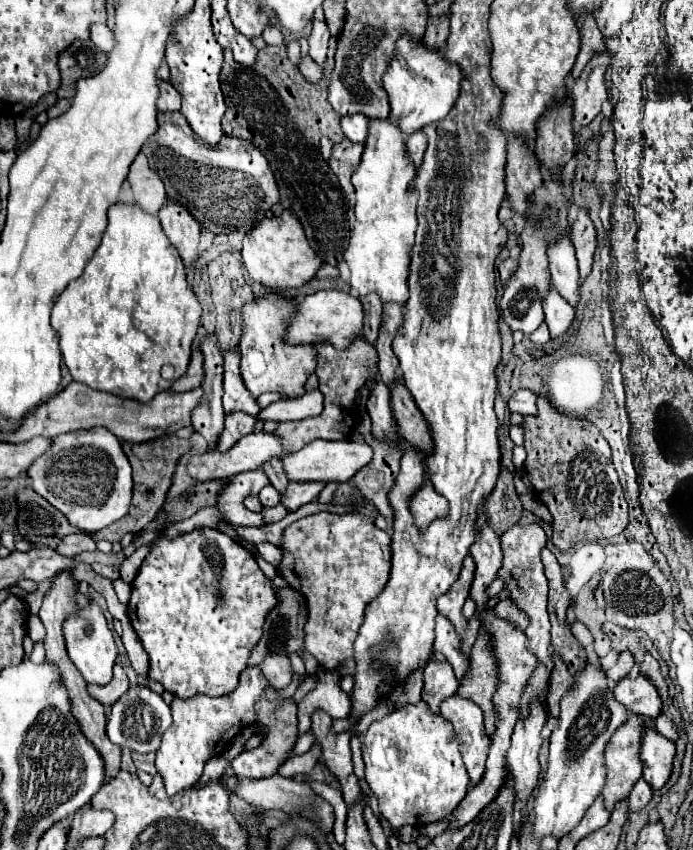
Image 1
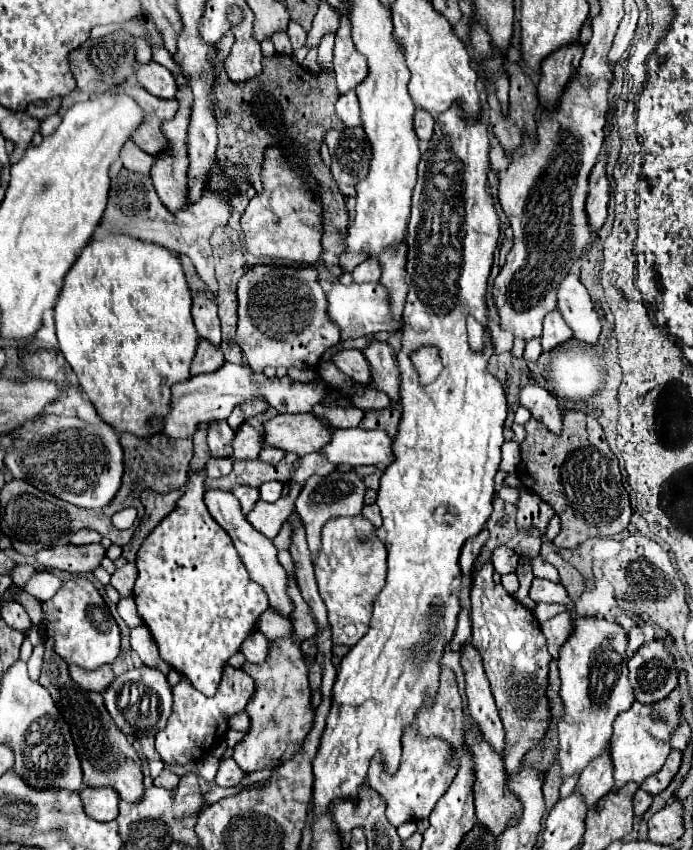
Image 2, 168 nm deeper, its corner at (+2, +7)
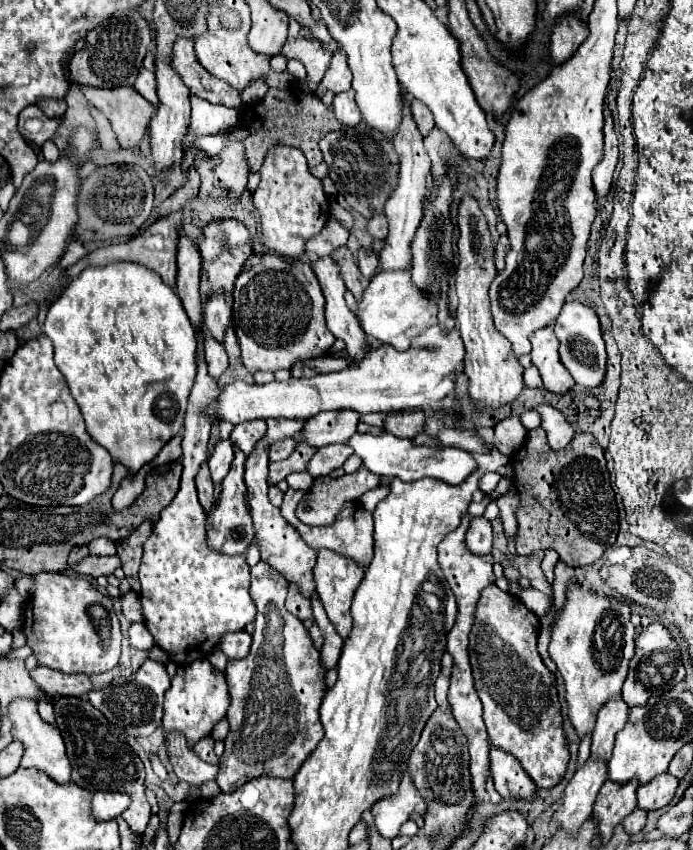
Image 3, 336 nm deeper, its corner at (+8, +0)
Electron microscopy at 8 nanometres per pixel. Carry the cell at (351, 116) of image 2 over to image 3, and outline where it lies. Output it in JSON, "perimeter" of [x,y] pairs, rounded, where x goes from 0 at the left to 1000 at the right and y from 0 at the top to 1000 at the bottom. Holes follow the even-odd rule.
{"perimeter":[[[509,105],[483,112],[483,116],[481,116],[481,131],[483,131],[486,140],[495,147],[506,149],[506,147],[515,147],[521,142],[521,133],[518,133],[518,126],[512,121],[512,107]]]}

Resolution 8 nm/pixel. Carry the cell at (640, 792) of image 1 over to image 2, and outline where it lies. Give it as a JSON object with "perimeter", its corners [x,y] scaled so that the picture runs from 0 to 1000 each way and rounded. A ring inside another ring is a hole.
{"perimeter":[[[919,929],[916,936],[913,936],[913,951],[916,951],[916,958],[919,958],[919,960],[931,958],[931,953],[939,948],[939,941],[942,941],[942,936],[937,936],[937,932]]]}

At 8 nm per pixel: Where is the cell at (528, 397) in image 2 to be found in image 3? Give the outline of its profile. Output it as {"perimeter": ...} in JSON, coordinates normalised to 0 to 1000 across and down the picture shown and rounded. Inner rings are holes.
{"perimeter":[[[778,476],[778,479],[772,479],[772,484],[778,484],[781,491],[784,491],[781,502],[789,507],[789,516],[792,516],[795,528],[812,528],[812,526],[818,526],[827,519],[830,505],[812,491],[810,484],[804,484],[795,476]]]}

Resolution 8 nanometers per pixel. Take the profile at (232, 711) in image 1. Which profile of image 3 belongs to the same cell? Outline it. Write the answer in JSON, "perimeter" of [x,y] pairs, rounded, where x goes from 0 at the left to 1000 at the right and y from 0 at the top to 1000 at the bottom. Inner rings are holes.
{"perimeter":[[[299,775],[278,778],[276,782],[258,782],[253,796],[247,799],[247,808],[238,815],[238,839],[235,855],[238,860],[258,860],[270,867],[273,879],[278,879],[287,869],[299,867],[313,848],[319,848],[330,832],[330,815],[325,794],[313,789]]]}

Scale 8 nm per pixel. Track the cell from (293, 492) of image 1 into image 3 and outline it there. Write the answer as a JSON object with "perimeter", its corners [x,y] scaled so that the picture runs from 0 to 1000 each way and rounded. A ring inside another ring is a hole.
{"perimeter":[[[483,521],[483,524],[469,524],[455,533],[455,538],[446,542],[443,554],[452,561],[475,559],[478,554],[489,552],[504,538],[506,538],[506,526],[501,521]]]}

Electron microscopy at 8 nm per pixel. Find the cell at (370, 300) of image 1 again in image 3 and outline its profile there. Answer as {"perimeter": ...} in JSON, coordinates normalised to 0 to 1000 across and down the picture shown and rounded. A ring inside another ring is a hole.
{"perimeter":[[[518,293],[518,300],[515,300],[515,309],[518,309],[518,316],[521,316],[521,321],[527,324],[527,326],[538,326],[541,324],[541,316],[544,316],[544,312],[547,312],[547,307],[544,307],[544,300],[535,295],[535,293]]]}

